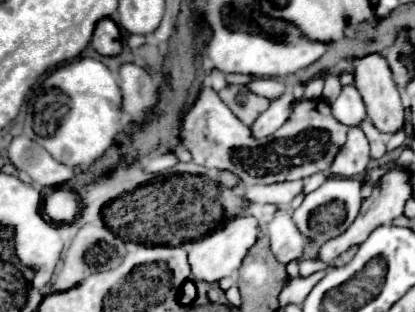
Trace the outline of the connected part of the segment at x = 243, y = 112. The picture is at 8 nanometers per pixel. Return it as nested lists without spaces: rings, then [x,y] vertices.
[[[226,86],[218,92],[218,96],[224,100],[224,104],[232,110],[236,118],[240,118],[244,124],[252,124],[270,104],[270,100],[252,94],[246,86]]]

